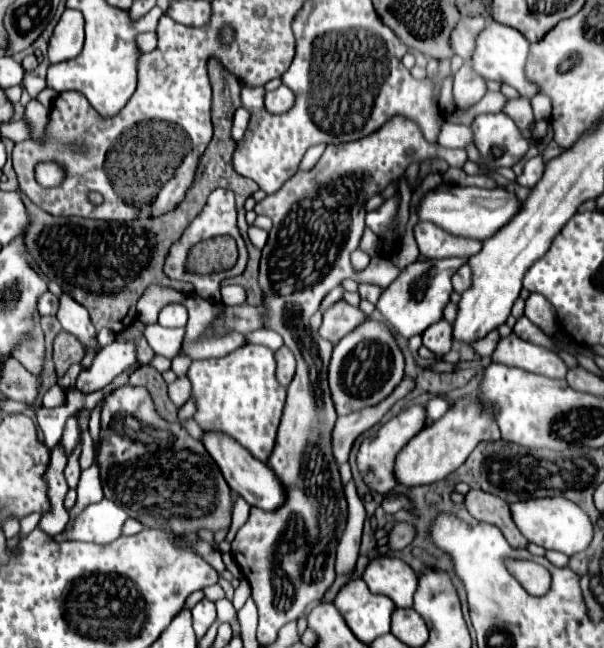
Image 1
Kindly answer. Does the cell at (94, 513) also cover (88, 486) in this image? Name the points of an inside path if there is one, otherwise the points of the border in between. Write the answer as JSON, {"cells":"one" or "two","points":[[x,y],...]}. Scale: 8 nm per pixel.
{"cells":"two","points":[[71,522],[73,521],[73,518],[75,518],[77,514],[80,514],[89,504],[101,501],[104,497]]}

